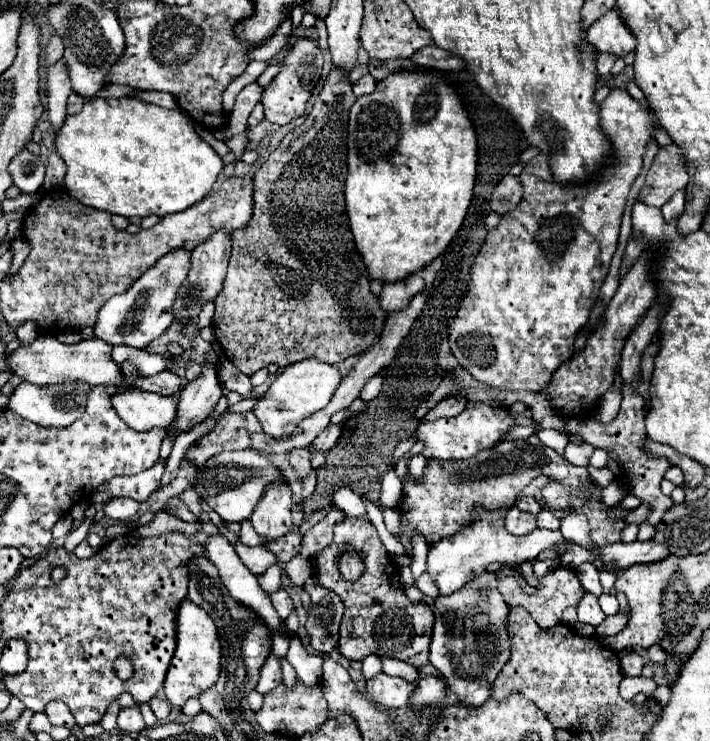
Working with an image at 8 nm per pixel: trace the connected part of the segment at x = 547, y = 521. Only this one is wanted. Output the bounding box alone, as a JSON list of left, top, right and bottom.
[536,510,560,530]

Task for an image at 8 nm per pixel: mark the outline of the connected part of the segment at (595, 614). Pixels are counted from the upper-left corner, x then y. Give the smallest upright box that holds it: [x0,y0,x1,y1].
[576,592,606,626]

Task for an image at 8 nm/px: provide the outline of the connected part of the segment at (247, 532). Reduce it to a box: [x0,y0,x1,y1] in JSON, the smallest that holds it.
[240,520,268,546]

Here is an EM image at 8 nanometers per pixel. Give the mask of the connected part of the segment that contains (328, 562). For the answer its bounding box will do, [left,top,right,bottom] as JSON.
[314,516,434,668]

